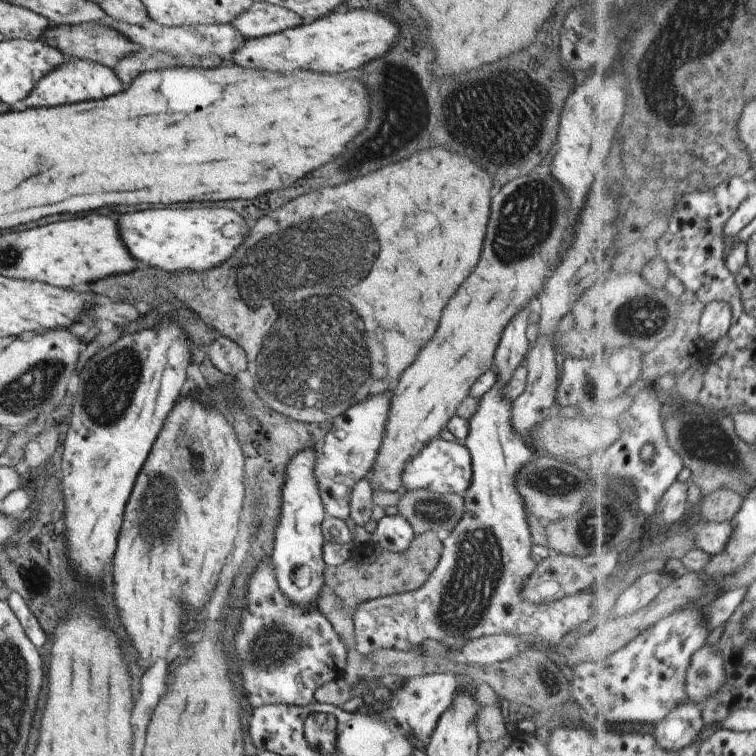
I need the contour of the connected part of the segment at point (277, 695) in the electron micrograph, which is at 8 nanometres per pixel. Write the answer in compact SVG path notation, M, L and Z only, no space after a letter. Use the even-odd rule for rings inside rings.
M270 558L262 559L249 576L245 586L247 595L241 612L240 624L234 636L236 658L240 660L238 670L242 674L244 664L244 694L252 708L262 705L284 703L287 705L309 705L315 698L320 686L330 681L344 678L345 669L349 669L348 647L334 632L330 621L319 611L314 603L307 609L293 603L281 590L275 575L275 566Z

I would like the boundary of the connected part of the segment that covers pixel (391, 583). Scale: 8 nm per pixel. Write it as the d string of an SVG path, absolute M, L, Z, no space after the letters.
M432 531L416 536L410 546L401 553L386 550L372 542L354 544L350 557L344 564L325 566L324 584L336 593L338 603L353 615L353 610L368 599L407 593L420 588L440 560L442 547L442 537Z

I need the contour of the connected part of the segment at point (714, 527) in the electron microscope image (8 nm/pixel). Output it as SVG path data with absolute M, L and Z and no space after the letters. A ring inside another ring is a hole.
M733 522L707 523L704 526L694 525L697 544L711 555L719 555L725 551L732 542L735 526Z

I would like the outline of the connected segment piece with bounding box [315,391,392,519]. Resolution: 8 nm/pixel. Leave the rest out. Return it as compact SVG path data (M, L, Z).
M390 391L373 394L366 400L354 403L333 419L332 428L326 434L322 450L317 452L315 475L326 516L346 519L350 514L350 499L354 485L367 477L378 456L391 409Z

